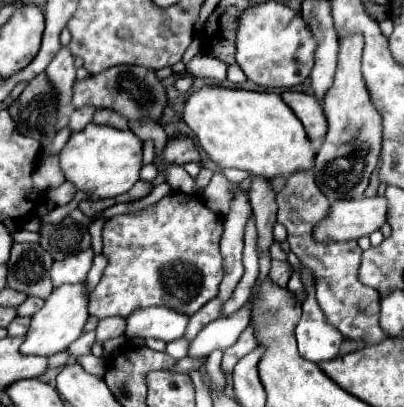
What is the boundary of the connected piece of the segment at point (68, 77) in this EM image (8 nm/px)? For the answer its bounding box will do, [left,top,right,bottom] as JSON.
[46,45,76,107]

